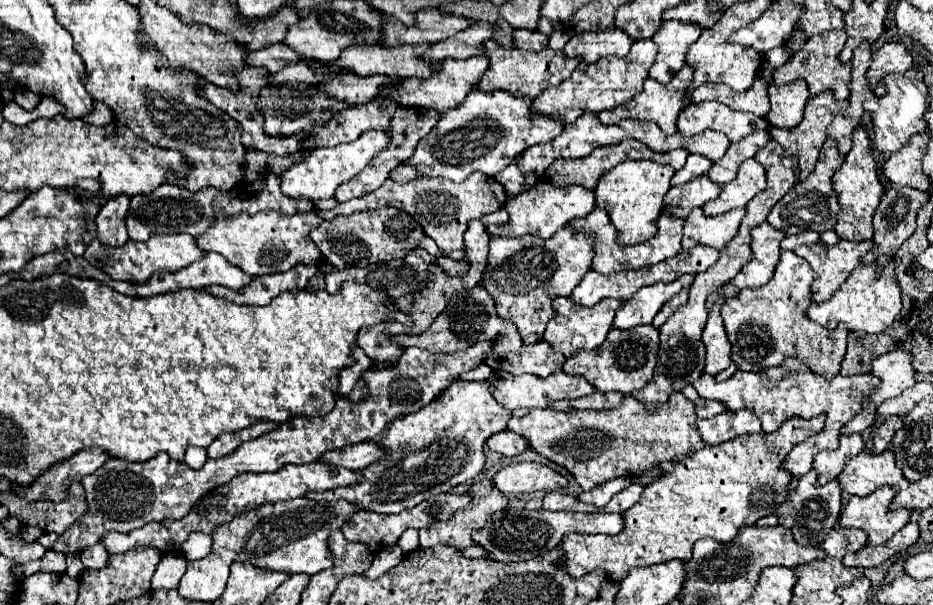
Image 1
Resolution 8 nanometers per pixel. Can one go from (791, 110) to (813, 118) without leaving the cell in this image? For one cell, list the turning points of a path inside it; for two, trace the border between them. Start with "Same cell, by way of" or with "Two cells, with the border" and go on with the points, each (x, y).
Two cells, with the border (769, 126), (774, 126), (780, 129), (796, 128), (802, 122), (804, 109), (809, 98)

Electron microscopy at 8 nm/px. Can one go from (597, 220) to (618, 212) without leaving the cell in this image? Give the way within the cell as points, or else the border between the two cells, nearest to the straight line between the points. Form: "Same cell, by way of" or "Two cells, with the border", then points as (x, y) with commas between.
Two cells, with the border (597, 206), (608, 214), (612, 225), (616, 226), (617, 240), (625, 246), (639, 245), (651, 239), (658, 232), (657, 220), (662, 213)

